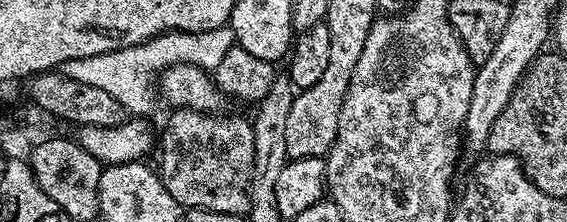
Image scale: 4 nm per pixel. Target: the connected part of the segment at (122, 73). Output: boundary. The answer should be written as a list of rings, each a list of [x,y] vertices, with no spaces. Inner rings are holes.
[[[225,24],[191,34],[185,30],[174,30],[159,34],[156,38],[146,40],[137,46],[122,48],[114,52],[106,52],[98,56],[86,56],[82,60],[70,60],[62,73],[70,76],[70,80],[82,80],[82,84],[94,84],[94,88],[102,88],[122,104],[122,108],[132,116],[151,115],[152,105],[158,102],[157,82],[164,71],[172,66],[200,66],[209,72],[215,71],[218,60],[226,56],[226,52],[234,45],[231,25]]]

